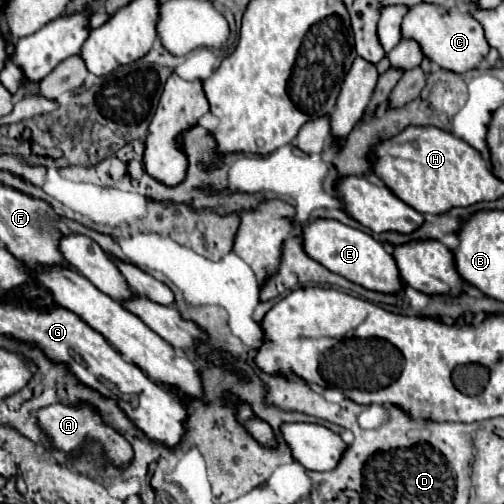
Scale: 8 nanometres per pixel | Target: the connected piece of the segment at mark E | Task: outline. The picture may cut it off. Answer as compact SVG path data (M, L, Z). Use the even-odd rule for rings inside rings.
M310 219L302 227L302 245L308 257L330 269L332 273L338 273L346 277L352 283L358 283L366 289L372 291L382 291L382 293L398 293L402 289L402 279L396 271L396 261L392 259L390 253L372 239L368 233L360 229L352 229L340 221L334 219Z

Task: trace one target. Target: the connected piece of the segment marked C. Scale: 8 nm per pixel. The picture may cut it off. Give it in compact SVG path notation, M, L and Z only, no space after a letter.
M428 3L410 7L408 15L402 21L402 35L414 37L420 43L426 57L430 57L436 65L456 73L476 69L490 51L490 45L484 39L482 25L474 21L466 11L460 11L456 7L446 9L446 7L436 7Z

